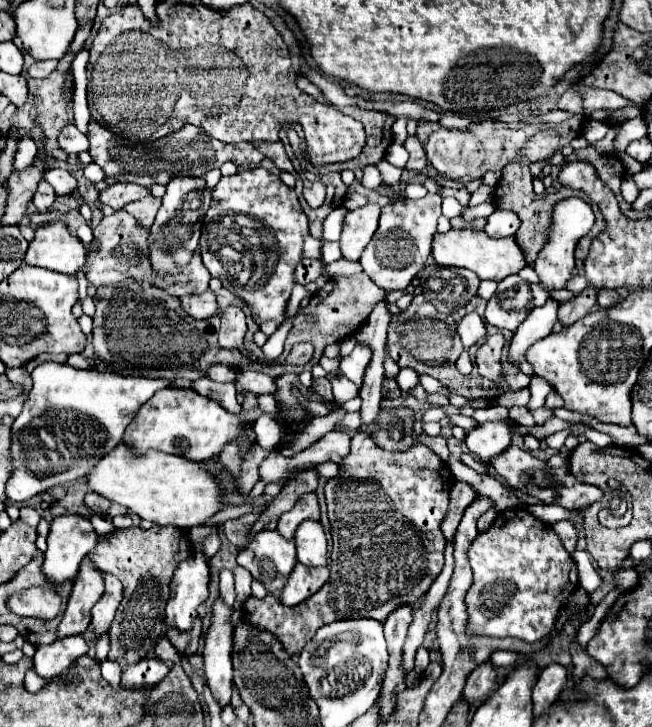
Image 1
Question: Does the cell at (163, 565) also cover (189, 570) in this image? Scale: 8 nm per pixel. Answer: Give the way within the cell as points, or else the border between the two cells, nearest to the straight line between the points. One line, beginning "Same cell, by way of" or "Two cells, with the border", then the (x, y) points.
Two cells, with the border (165, 627), (165, 610), (170, 596), (170, 583), (172, 582), (174, 571), (185, 558), (192, 556), (194, 551)

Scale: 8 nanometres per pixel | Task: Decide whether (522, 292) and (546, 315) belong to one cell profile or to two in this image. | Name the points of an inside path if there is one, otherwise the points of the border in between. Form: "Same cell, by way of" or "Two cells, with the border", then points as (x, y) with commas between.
Two cells, with the border (514, 332), (516, 332), (520, 323), (523, 323), (524, 319), (536, 307), (544, 305), (550, 297)

